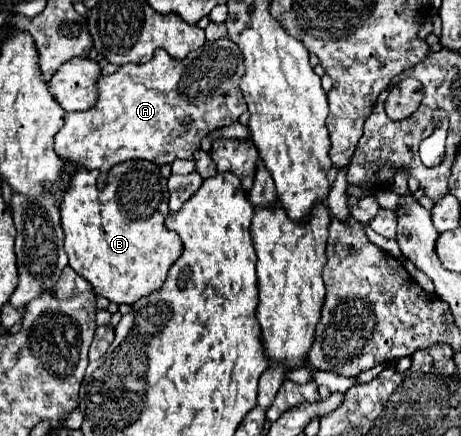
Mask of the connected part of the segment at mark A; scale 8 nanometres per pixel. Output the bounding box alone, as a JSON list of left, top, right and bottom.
[55,37,247,179]

